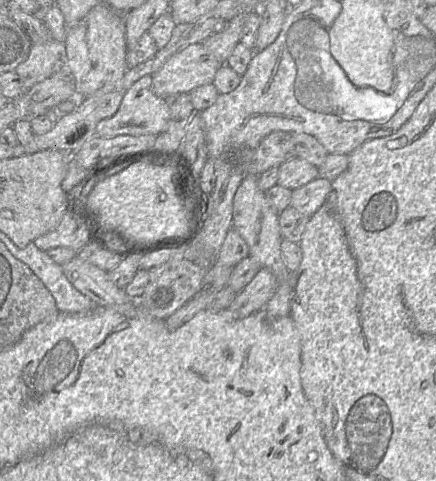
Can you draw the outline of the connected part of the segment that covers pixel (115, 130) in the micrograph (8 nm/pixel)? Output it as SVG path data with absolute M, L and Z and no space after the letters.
M143 76L136 81L124 94L116 113L103 119L96 125L95 134L101 138L113 138L118 135L158 135L168 124L169 111L165 98L156 95L152 90L152 76Z

